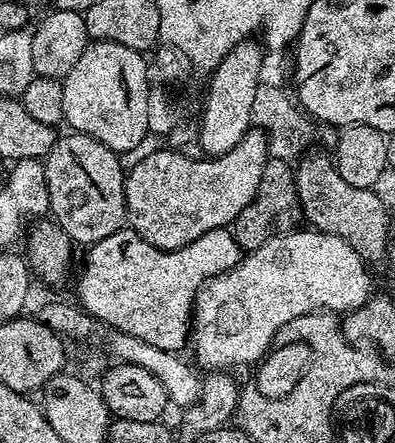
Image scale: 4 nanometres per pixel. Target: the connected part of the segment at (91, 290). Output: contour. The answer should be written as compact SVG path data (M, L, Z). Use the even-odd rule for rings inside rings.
M124 229L113 233L113 237L105 237L105 241L90 244L86 251L87 256L83 259L79 280L75 283L75 291L79 294L78 306L108 328L128 334L129 337L140 338L158 349L176 353L182 352L181 349L186 343L188 346L189 336L193 331L195 299L199 290L204 283L232 271L241 258L239 243L227 229L213 229L197 237L197 241L176 251L157 249L135 231Z

